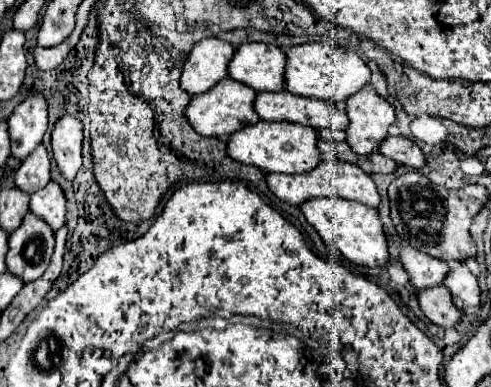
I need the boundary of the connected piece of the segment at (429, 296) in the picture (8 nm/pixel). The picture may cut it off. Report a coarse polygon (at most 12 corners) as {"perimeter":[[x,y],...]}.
{"perimeter":[[445,286],[417,292],[423,314],[439,326],[453,326],[461,312]]}

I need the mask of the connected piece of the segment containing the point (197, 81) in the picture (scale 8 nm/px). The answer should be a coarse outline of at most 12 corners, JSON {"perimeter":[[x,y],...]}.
{"perimeter":[[199,40],[183,66],[181,88],[207,92],[227,76],[233,46]]}

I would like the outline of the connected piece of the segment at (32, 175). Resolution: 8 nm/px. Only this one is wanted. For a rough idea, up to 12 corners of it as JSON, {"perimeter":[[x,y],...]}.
{"perimeter":[[39,144],[19,166],[15,184],[27,194],[51,180],[49,156]]}

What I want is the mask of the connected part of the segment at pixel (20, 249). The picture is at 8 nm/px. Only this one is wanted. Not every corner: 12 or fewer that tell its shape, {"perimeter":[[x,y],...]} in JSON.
{"perimeter":[[33,212],[9,234],[7,270],[33,282],[49,266],[51,226]]}

